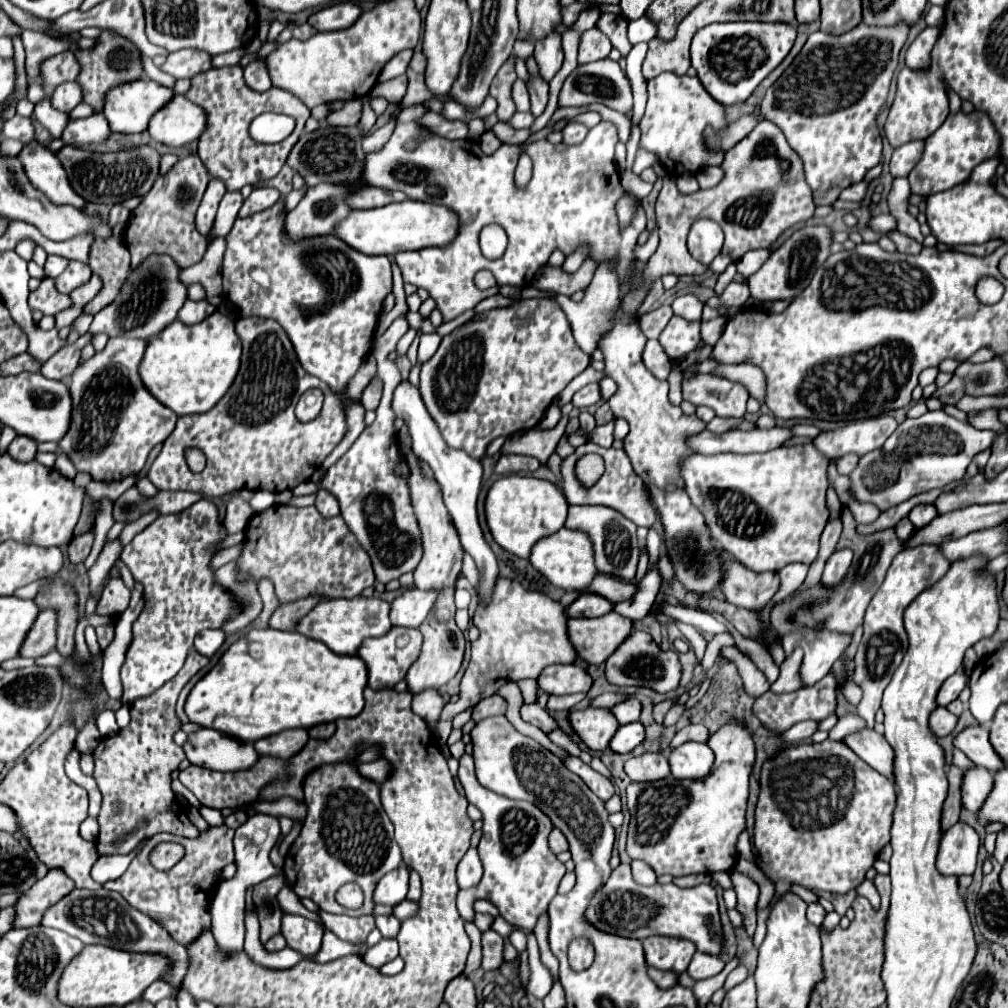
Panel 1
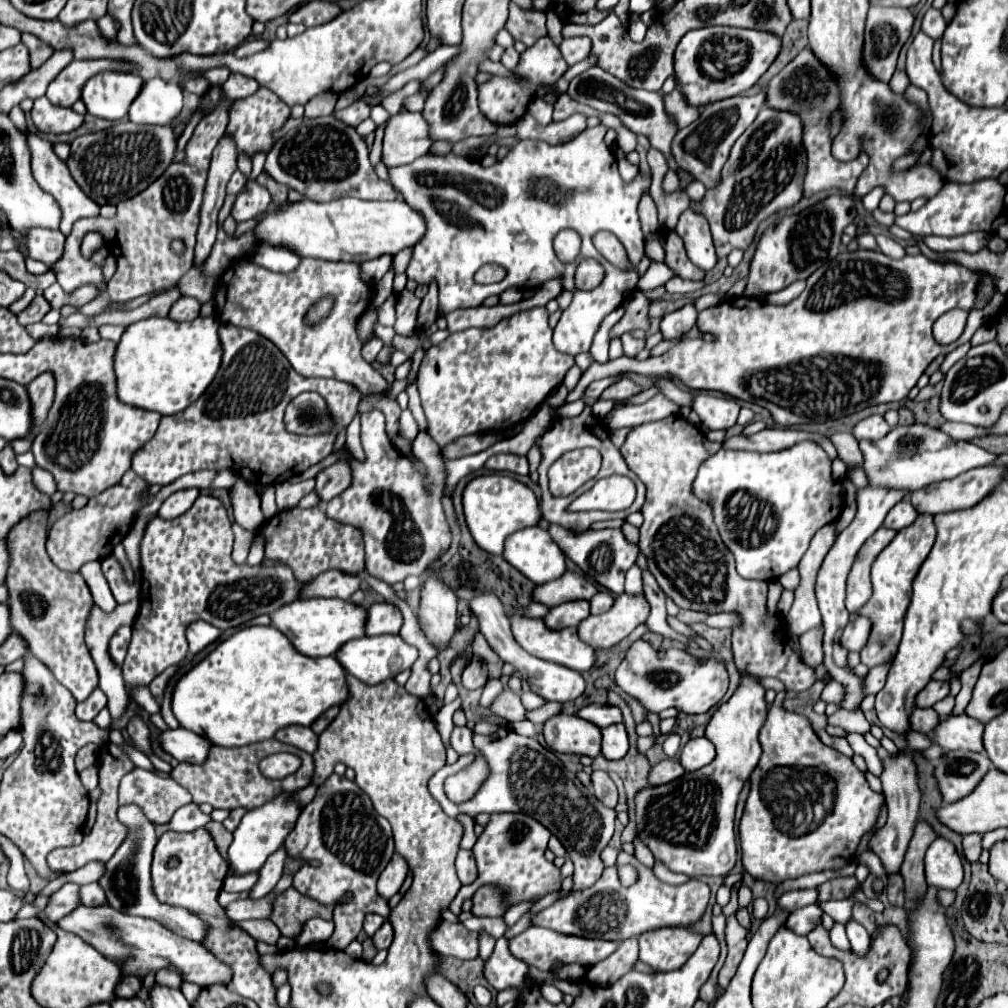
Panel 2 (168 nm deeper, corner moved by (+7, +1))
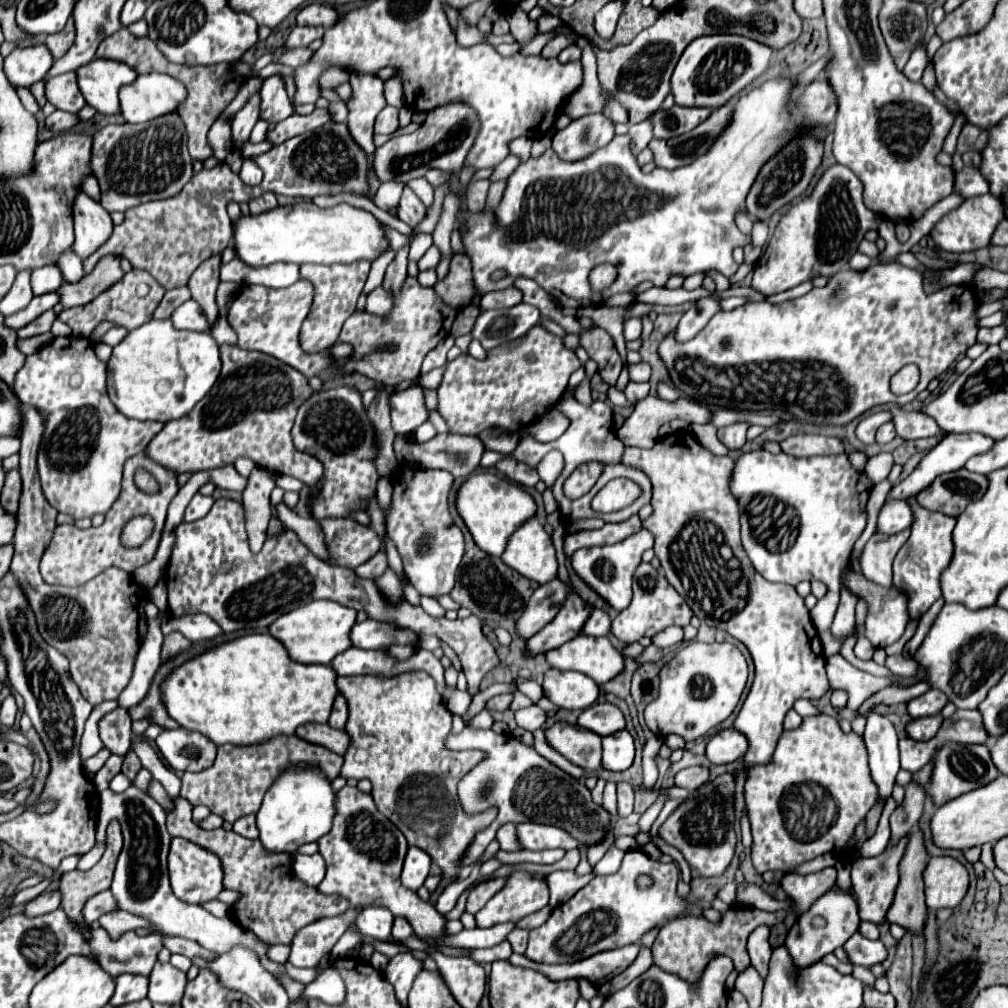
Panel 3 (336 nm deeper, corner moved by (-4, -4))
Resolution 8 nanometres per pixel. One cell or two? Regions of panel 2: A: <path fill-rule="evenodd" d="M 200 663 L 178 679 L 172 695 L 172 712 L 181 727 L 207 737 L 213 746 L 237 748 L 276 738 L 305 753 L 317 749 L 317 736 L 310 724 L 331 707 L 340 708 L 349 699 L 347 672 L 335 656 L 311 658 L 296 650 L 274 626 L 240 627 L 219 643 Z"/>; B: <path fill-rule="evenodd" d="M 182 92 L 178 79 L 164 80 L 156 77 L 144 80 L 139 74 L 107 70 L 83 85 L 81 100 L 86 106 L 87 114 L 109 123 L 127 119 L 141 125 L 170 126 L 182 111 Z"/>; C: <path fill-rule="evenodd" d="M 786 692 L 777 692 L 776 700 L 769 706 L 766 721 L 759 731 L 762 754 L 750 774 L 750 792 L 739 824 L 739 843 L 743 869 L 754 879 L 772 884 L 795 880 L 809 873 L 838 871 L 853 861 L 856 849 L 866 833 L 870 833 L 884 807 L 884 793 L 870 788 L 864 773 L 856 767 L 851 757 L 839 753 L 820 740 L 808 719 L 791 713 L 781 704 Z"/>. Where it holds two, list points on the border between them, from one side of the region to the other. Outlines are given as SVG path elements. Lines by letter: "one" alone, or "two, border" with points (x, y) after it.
A: two, border (308, 726), (289, 724), (281, 728), (274, 735), (275, 737)
B: two, border (145, 80), (129, 107), (127, 118)
C: one

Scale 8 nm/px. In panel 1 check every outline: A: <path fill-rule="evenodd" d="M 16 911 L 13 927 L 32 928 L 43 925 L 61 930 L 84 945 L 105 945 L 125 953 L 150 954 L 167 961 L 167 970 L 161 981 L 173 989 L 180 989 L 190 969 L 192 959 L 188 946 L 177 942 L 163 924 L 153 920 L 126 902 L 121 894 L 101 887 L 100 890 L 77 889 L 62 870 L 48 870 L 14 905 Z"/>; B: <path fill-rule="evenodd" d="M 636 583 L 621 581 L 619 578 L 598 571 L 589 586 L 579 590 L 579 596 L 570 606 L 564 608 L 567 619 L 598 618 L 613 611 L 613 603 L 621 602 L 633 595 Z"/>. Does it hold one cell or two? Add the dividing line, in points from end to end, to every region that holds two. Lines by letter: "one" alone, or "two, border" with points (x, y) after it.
A: two, border (75, 888), (44, 913), (41, 924)
B: two, border (581, 594), (595, 593), (612, 603)

